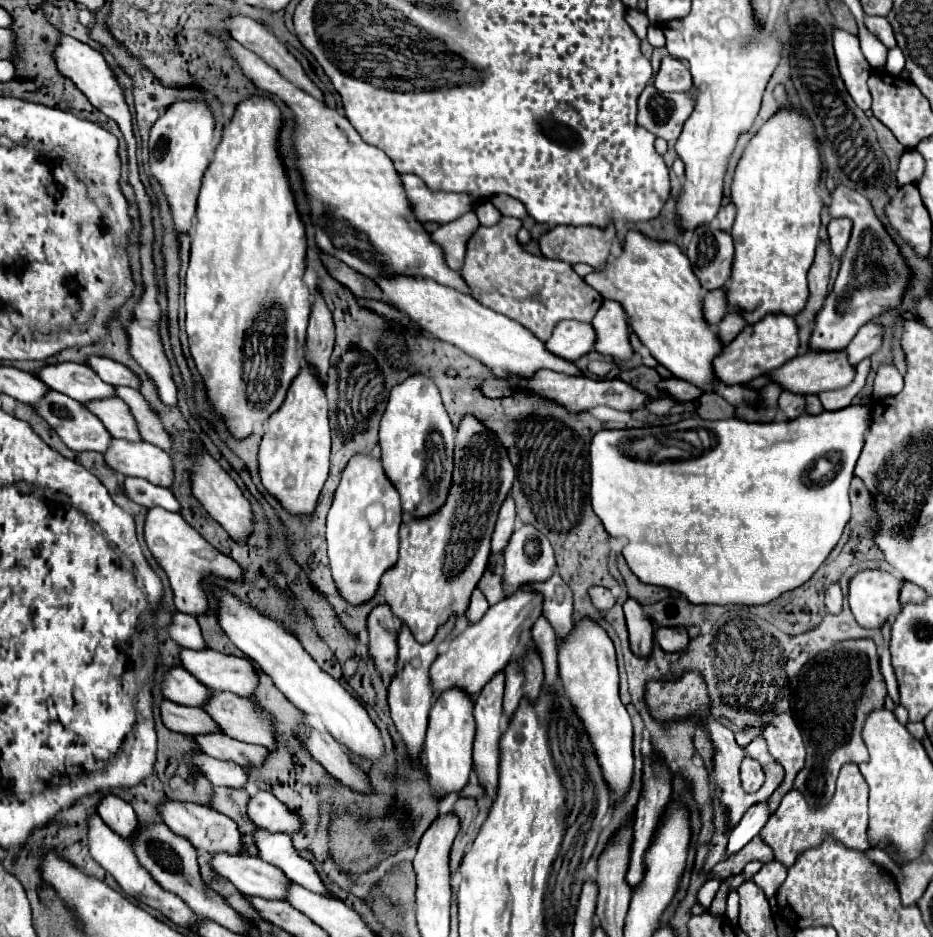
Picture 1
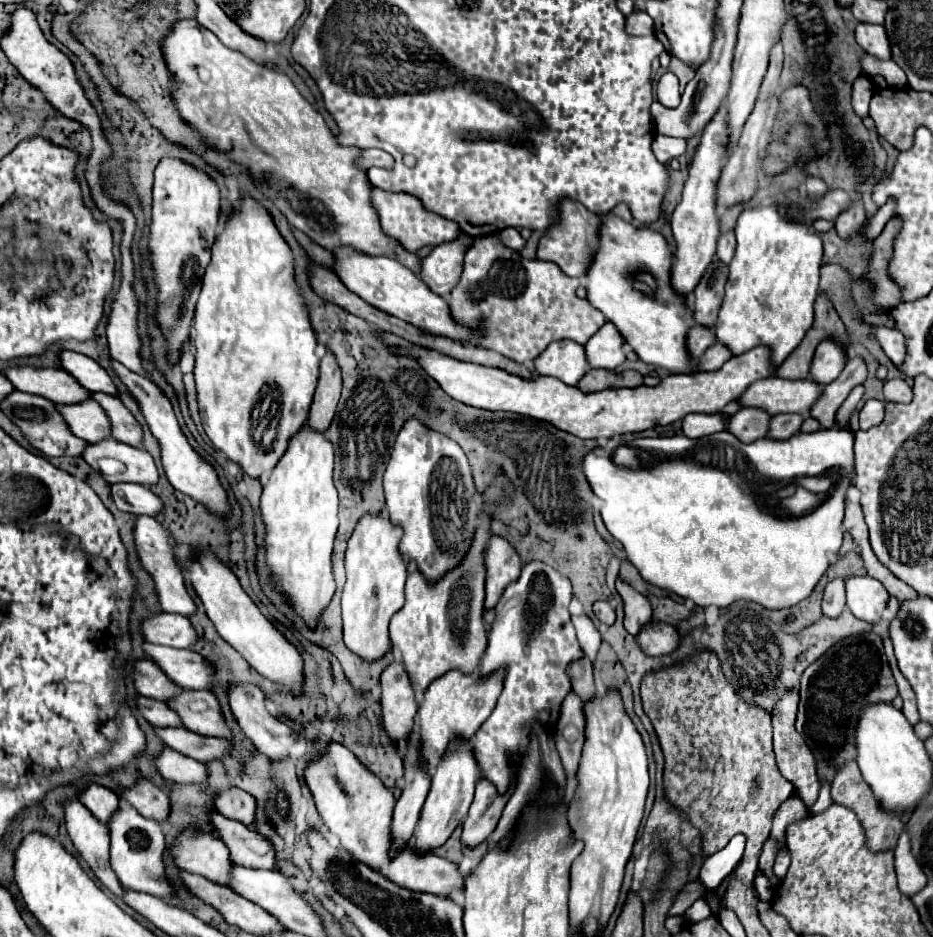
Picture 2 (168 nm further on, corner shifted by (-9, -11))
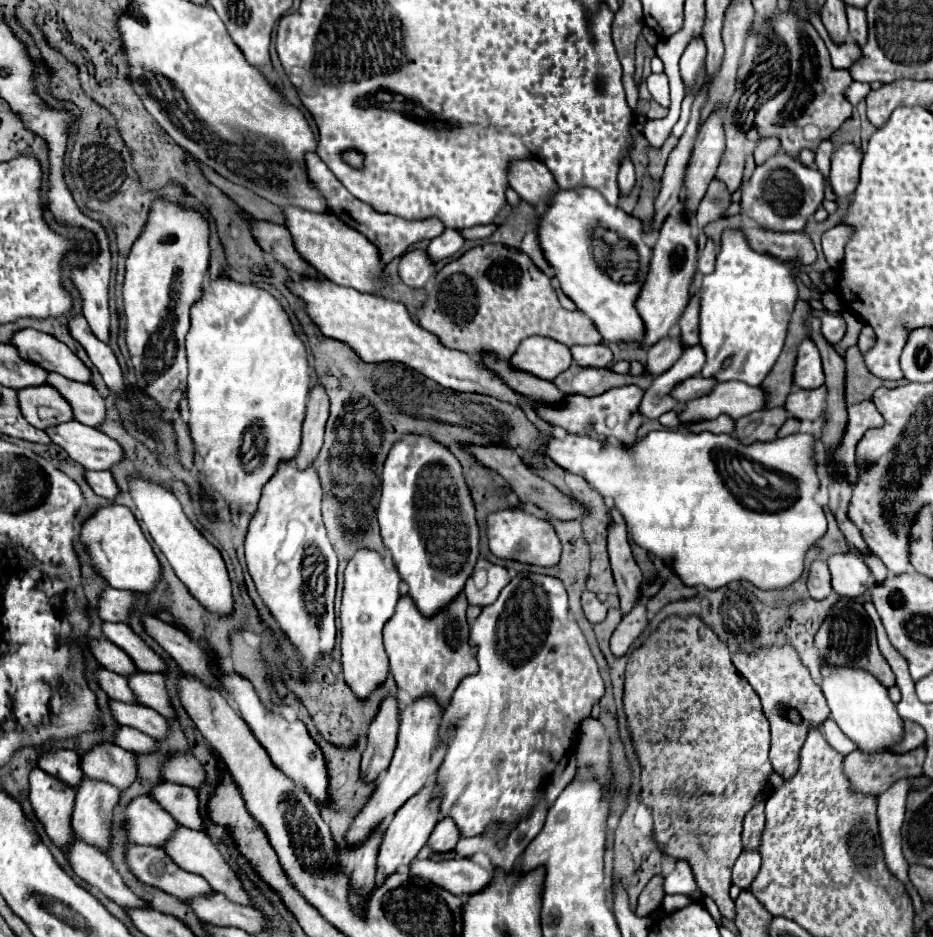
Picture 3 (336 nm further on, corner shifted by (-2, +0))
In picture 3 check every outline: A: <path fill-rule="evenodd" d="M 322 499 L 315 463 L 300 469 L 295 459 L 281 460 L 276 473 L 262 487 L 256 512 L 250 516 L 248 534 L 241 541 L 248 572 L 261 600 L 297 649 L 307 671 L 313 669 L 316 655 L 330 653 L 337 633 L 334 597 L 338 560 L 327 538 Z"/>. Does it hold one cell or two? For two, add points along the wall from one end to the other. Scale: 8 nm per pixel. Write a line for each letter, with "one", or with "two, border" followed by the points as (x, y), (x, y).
A: one

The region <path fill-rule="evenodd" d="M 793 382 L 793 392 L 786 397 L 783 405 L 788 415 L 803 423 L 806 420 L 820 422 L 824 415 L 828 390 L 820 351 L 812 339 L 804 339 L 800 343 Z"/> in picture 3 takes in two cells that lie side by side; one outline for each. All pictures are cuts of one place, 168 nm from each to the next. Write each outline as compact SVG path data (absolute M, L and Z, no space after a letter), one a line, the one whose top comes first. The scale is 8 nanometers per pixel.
M812 339L800 343L794 368L794 388L813 390L825 385L825 372L818 347Z
M823 385L813 390L804 390L794 388L793 392L786 397L785 406L788 415L798 418L798 420L806 423L806 420L816 420L820 422L824 415L827 386Z

